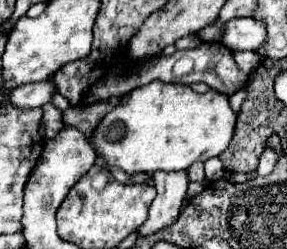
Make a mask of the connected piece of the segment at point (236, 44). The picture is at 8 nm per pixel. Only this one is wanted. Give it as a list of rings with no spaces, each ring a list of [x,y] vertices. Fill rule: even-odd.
[[[233,18],[225,26],[221,42],[233,50],[257,52],[257,48],[261,48],[261,44],[265,44],[265,26],[261,24],[261,20]]]

